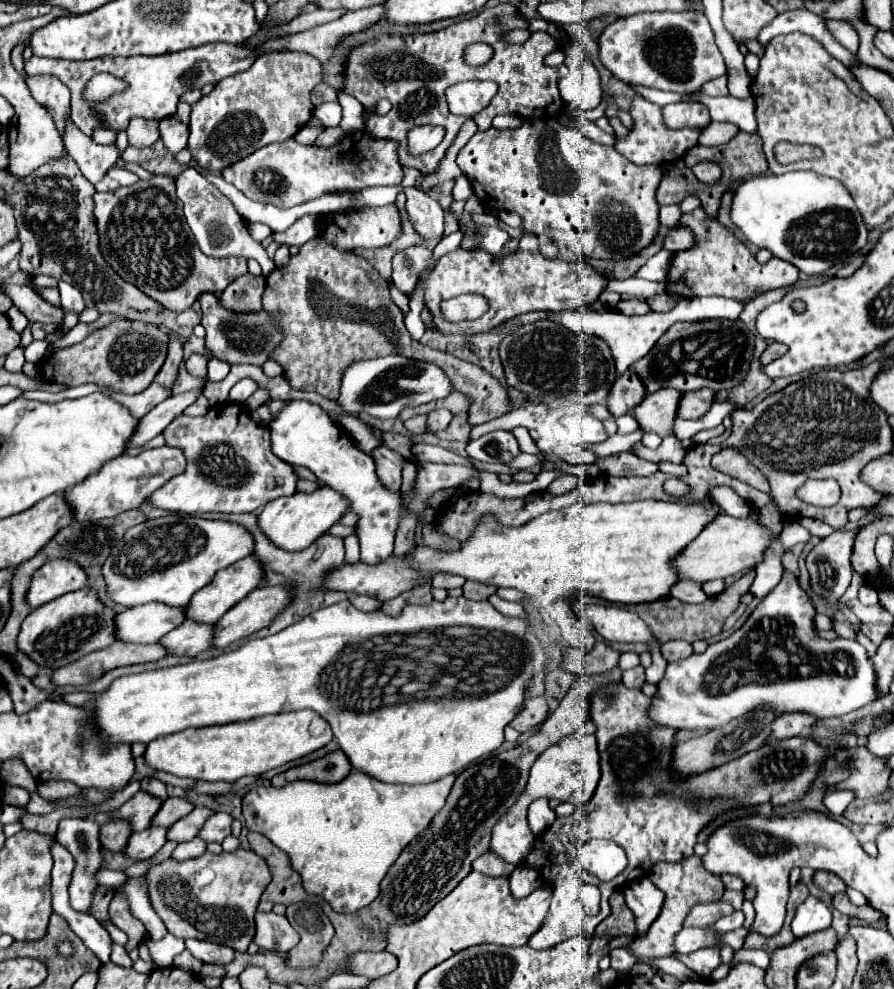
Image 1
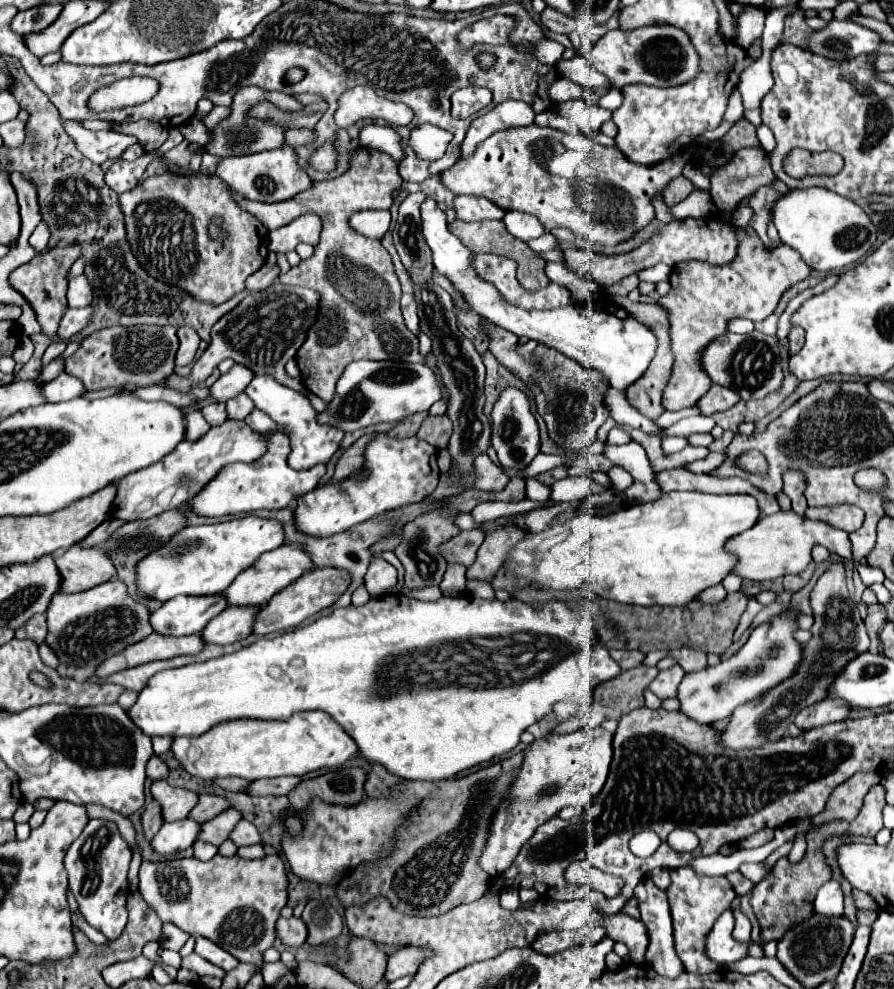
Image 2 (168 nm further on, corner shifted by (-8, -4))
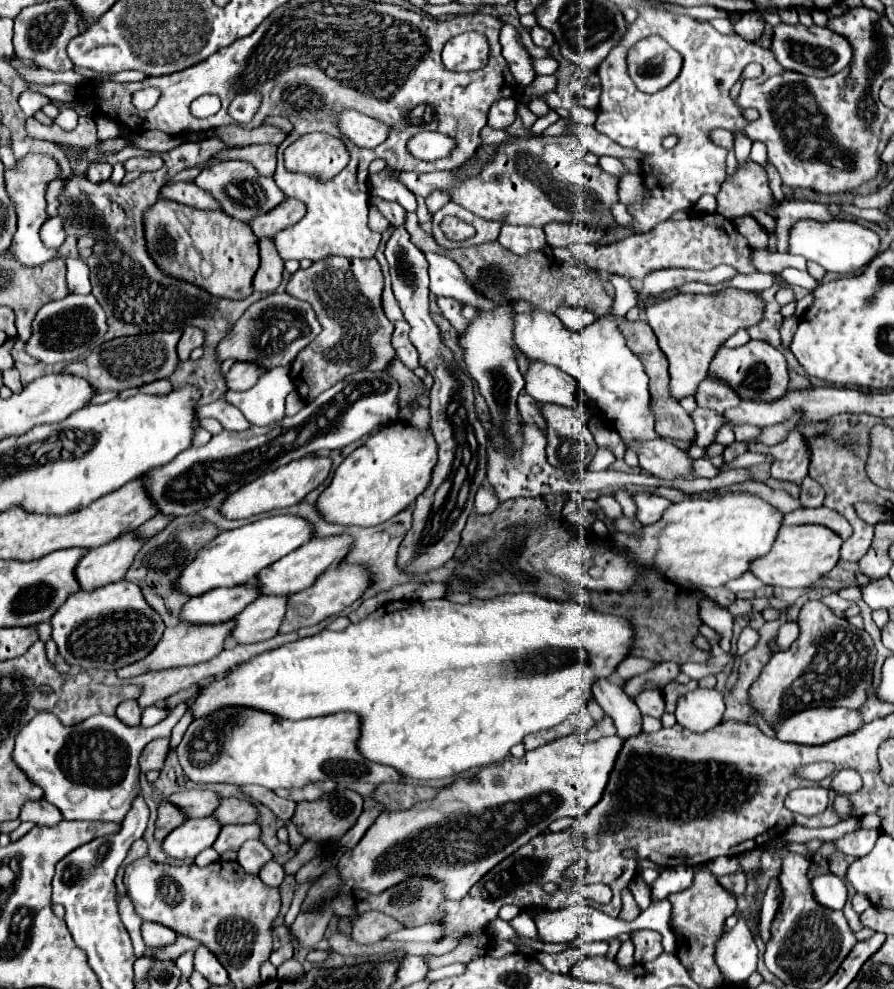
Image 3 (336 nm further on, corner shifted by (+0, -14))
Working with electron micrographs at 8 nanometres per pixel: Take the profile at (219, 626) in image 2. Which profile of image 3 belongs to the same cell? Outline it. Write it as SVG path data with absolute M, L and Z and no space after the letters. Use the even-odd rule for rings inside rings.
M260 596L260 600L254 600L234 618L234 640L240 644L252 644L276 636L286 614L286 602L288 596Z

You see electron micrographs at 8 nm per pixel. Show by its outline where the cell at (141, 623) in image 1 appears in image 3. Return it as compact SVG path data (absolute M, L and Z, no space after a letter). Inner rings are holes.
M258 582L240 584L236 588L214 588L204 596L194 596L182 608L182 620L190 624L220 624L240 614L252 600L260 596Z

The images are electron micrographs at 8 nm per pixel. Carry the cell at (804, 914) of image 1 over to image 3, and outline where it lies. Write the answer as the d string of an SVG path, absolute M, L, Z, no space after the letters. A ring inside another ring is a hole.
M832 872L828 874L820 874L812 880L812 888L814 888L814 896L816 900L832 910L842 910L848 898L848 890L842 878L834 876Z

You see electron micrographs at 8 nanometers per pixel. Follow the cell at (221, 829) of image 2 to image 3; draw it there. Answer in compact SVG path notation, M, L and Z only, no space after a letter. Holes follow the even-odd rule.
M232 824L224 826L220 830L218 840L214 842L214 848L218 854L228 850L238 850L246 840L260 838L260 826L258 824Z

